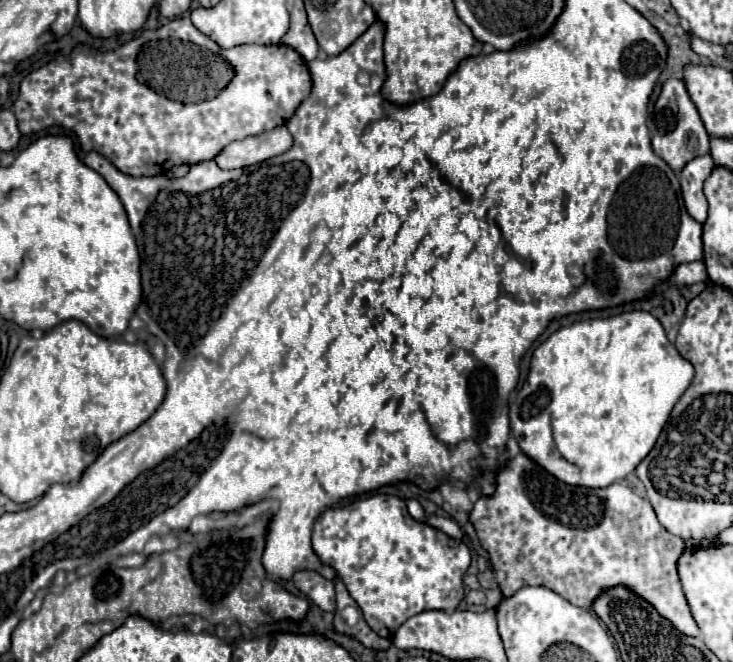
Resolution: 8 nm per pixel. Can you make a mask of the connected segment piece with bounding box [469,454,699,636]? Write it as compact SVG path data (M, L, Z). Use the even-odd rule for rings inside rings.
M525 454L509 458L495 472L495 494L491 498L479 496L469 510L469 522L473 524L481 546L489 552L503 598L513 596L523 586L545 586L563 596L573 606L591 608L591 602L601 590L611 586L627 586L637 596L653 604L661 616L665 616L679 632L687 636L699 636L699 628L693 620L691 608L683 594L677 576L677 558L685 550L685 542L679 536L669 534L657 520L651 504L633 494L629 486L619 482L607 488L583 488L569 486L541 468Z

